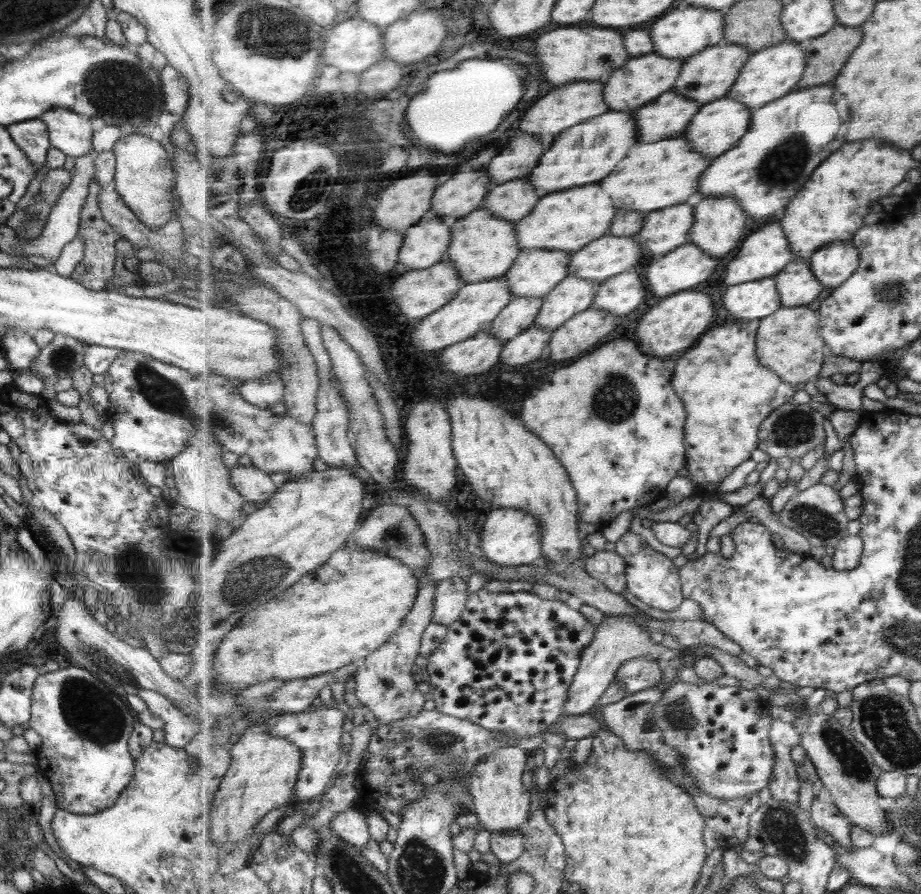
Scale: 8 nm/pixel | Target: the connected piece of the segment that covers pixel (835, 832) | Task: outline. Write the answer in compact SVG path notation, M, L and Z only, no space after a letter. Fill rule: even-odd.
M818 796L814 799L813 814L817 826L829 832L839 844L846 846L848 850L853 850L855 848L852 838L854 824L848 816L840 811L840 807L824 803L824 800Z

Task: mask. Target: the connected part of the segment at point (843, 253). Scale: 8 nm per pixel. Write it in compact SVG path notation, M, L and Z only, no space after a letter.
M836 241L818 249L812 259L812 270L820 282L836 290L860 268L861 252L854 241Z

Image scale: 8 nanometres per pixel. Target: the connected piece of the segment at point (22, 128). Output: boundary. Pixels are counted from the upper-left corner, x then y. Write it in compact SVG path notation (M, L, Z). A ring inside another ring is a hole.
M31 119L13 123L6 127L6 131L31 162L34 178L42 174L47 167L47 152L51 147L46 124L40 119Z

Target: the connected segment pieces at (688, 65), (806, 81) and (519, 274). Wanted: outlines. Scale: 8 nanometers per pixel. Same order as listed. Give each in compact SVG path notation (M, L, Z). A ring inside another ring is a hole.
M724 42L716 47L711 46L710 49L704 50L703 53L696 54L695 57L685 60L683 74L680 75L676 89L673 91L697 100L702 105L719 101L721 98L728 96L734 89L740 75L743 74L744 67L750 61L751 54L748 48L744 48L740 44Z
M839 23L823 37L806 41L802 48L807 55L808 67L798 90L834 84L834 80L845 70L851 61L852 52L862 44L862 40L862 28Z
M550 249L523 251L507 274L513 296L546 298L569 277L572 255Z

